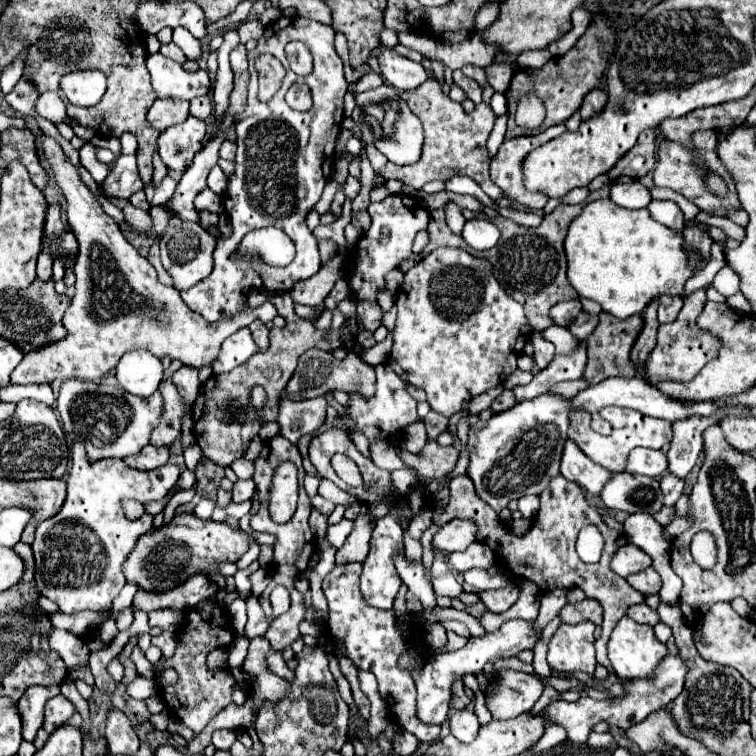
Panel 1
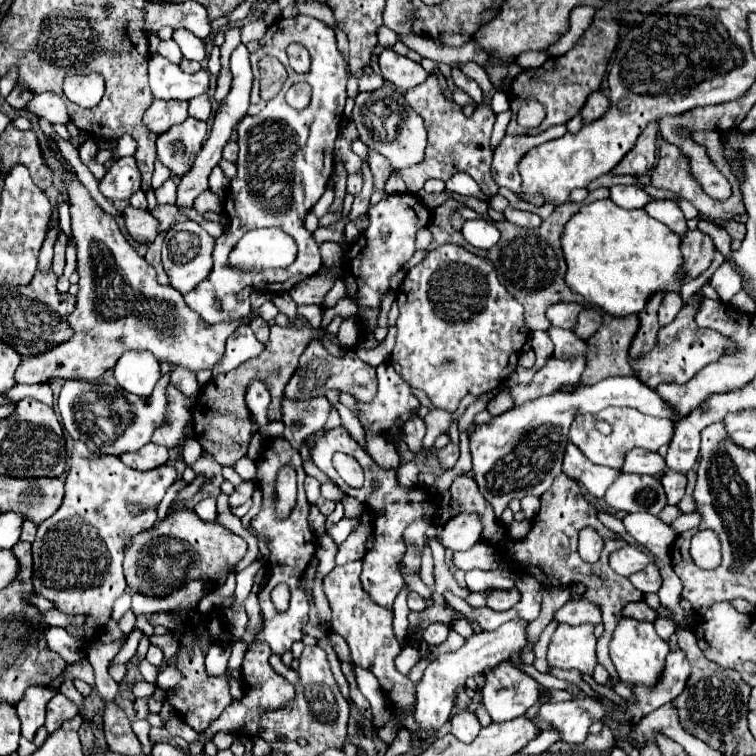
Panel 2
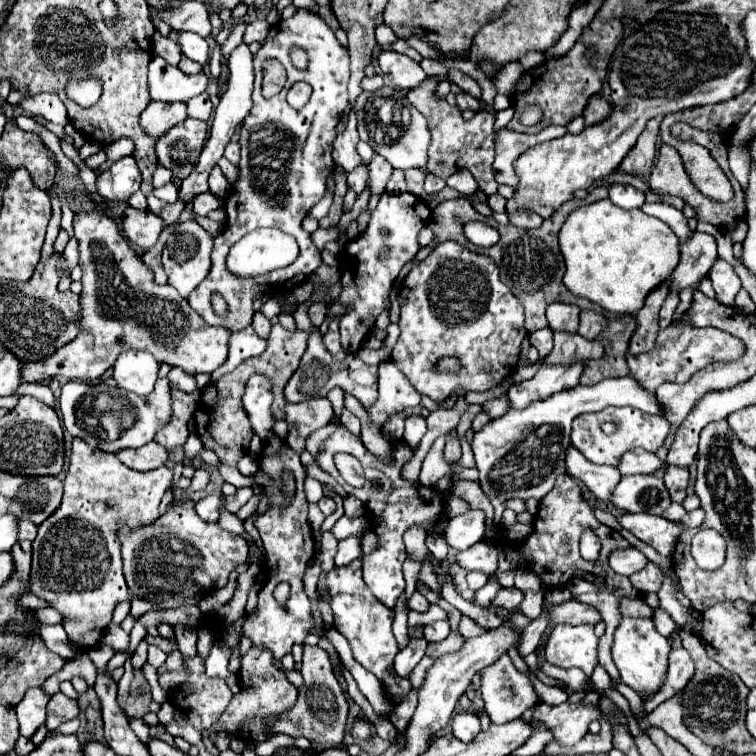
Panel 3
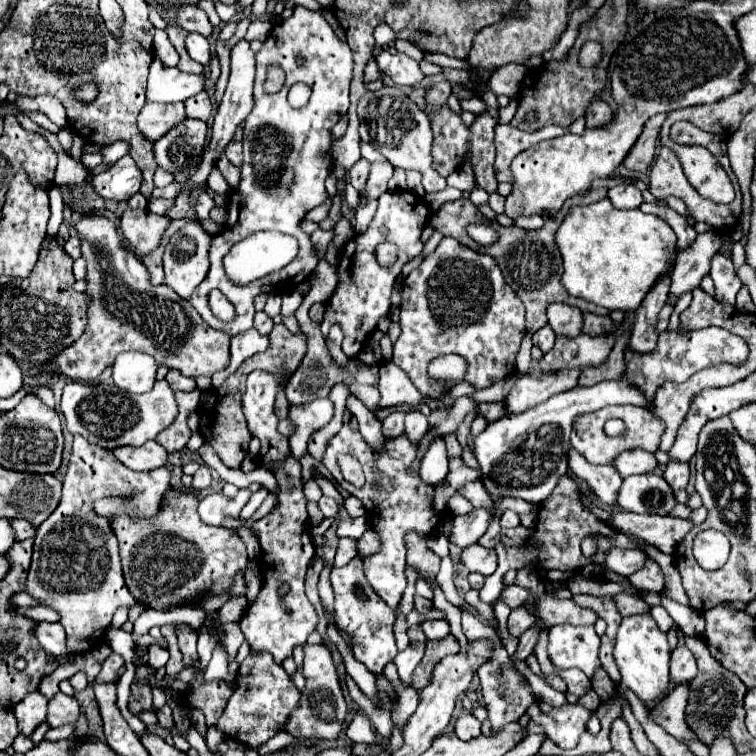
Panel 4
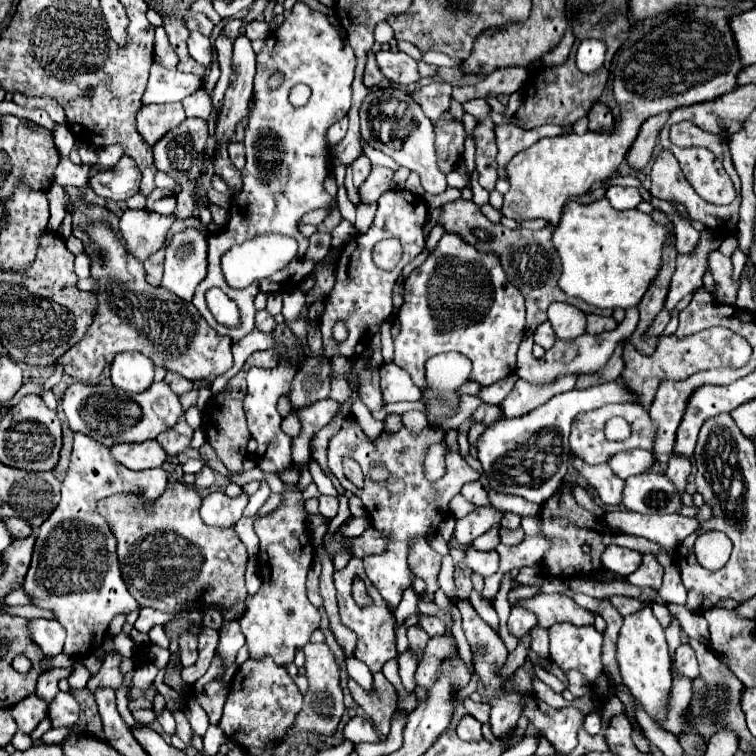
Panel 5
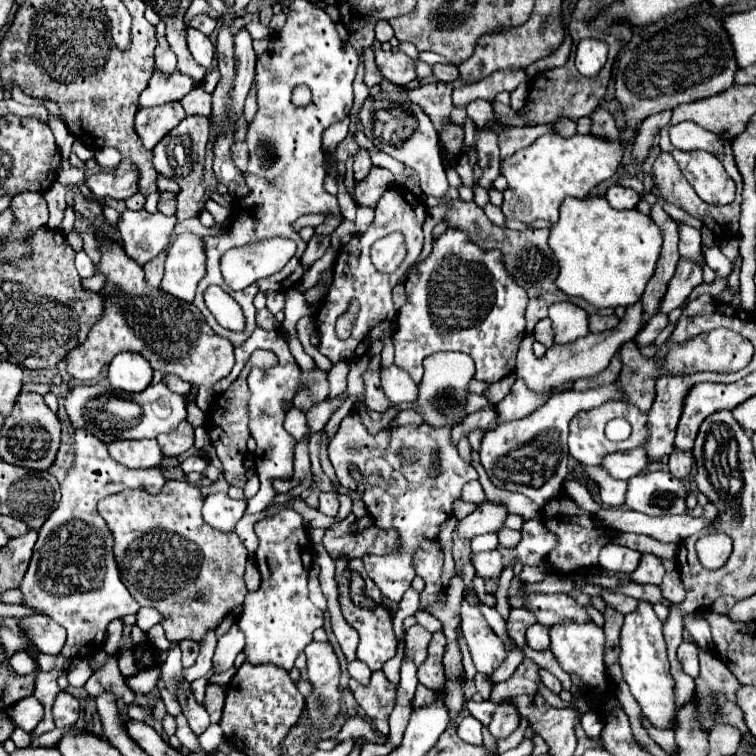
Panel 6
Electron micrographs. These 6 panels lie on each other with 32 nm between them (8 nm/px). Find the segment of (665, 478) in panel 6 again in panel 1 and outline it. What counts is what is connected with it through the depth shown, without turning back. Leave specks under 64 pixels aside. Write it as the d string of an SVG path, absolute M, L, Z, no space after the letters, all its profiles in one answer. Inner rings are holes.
M620 472L604 484L600 500L610 510L622 510L628 514L656 514L662 508L660 482L656 478Z

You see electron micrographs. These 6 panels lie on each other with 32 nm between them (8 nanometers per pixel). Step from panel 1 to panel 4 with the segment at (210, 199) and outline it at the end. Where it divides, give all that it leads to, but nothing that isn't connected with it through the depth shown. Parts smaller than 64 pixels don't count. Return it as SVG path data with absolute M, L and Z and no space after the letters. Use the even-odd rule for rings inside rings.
M200 194L196 200L194 200L194 210L196 210L196 216L206 220L208 218L208 212L216 206L216 202L212 200L212 196L208 194Z

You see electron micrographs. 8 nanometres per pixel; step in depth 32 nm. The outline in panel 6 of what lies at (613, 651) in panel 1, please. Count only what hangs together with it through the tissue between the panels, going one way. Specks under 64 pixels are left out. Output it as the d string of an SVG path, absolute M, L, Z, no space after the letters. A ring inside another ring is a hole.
M640 602L638 610L624 618L620 630L620 656L618 656L624 682L628 684L632 696L640 704L644 716L660 730L668 730L674 716L674 680L670 674L670 662L666 654L666 642L662 634L662 622L656 618L652 604Z

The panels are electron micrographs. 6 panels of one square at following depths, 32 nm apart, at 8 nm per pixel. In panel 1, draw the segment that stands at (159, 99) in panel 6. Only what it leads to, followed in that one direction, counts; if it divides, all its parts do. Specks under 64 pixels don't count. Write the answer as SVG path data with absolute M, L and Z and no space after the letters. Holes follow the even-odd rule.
M152 54L146 58L148 72L152 76L152 86L158 98L182 98L190 100L194 96L204 96L210 92L210 76L206 70L198 68L196 72L186 72L182 64L162 56Z

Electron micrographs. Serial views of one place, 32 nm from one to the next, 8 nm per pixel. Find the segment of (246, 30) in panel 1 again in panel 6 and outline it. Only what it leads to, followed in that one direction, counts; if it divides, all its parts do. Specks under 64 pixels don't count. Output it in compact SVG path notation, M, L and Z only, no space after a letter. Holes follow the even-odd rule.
M250 22L250 24L246 24L246 30L248 30L248 34L256 40L256 38L268 38L270 36L270 28L268 26L264 26L262 22Z

